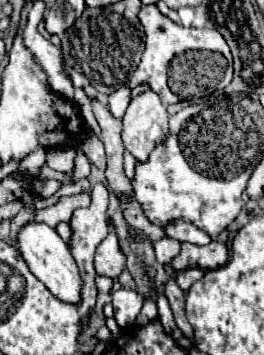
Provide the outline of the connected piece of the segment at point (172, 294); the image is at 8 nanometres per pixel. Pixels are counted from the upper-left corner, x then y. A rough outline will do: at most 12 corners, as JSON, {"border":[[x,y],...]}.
{"border":[[173,276],[165,282],[165,296],[175,322],[185,336],[193,328],[185,318],[185,292]]}

